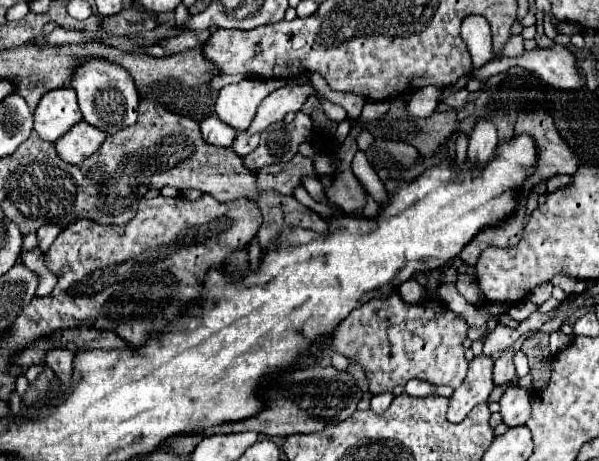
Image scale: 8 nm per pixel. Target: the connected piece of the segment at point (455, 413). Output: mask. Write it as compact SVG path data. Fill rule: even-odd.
M478 355L470 361L464 383L450 397L448 421L460 423L472 411L472 407L476 407L478 403L488 403L488 397L494 389L492 367L494 361L488 355Z

